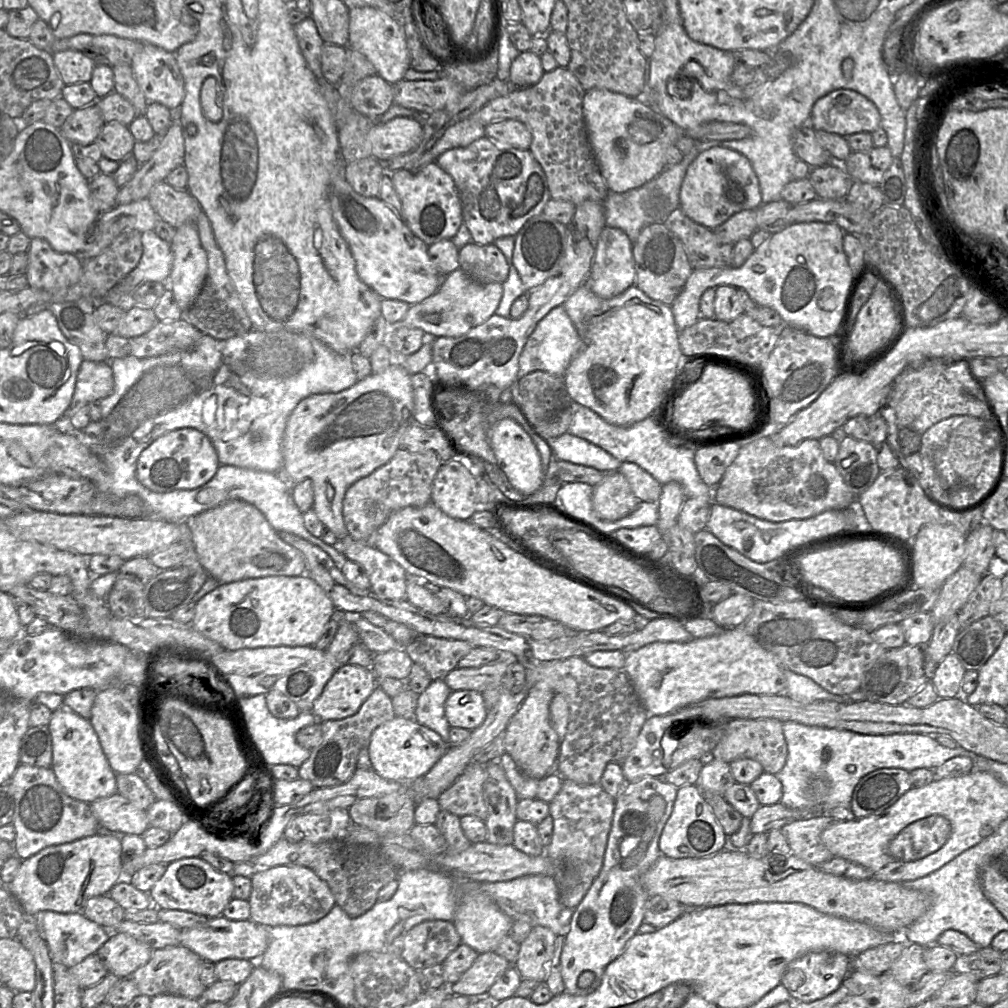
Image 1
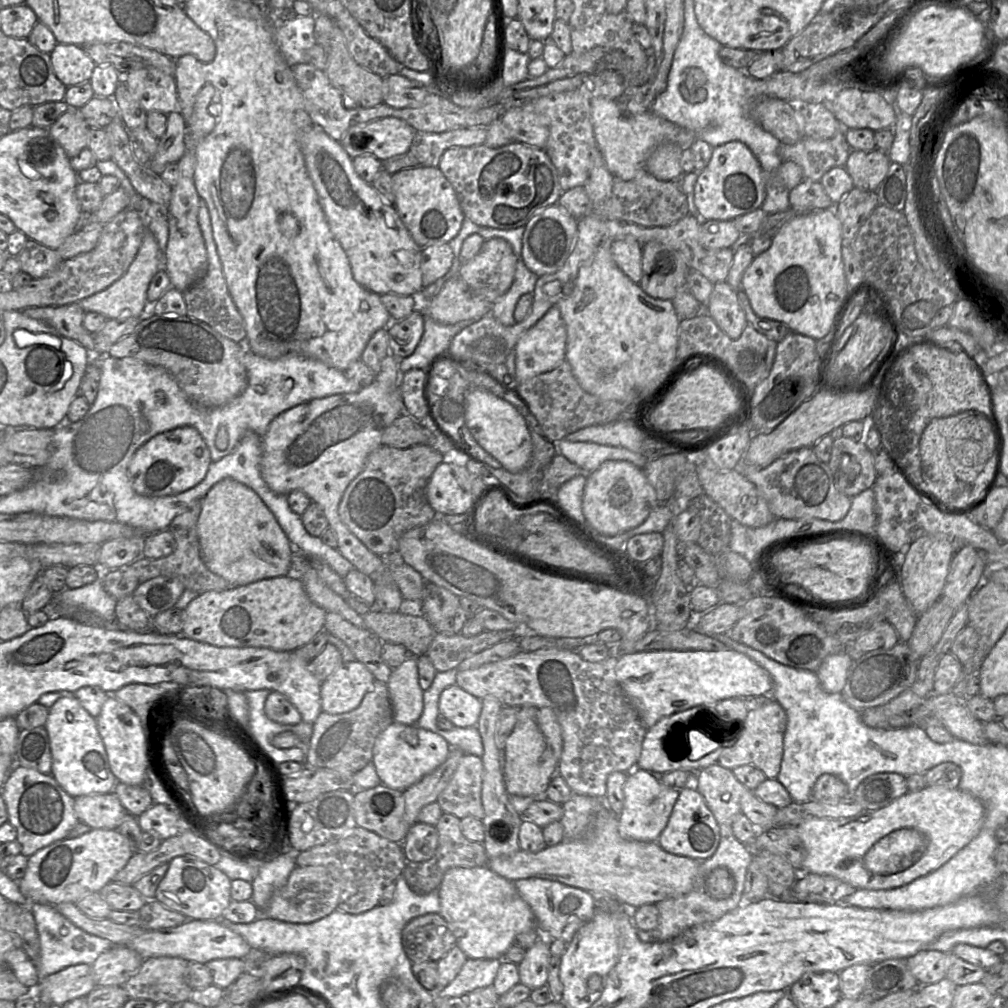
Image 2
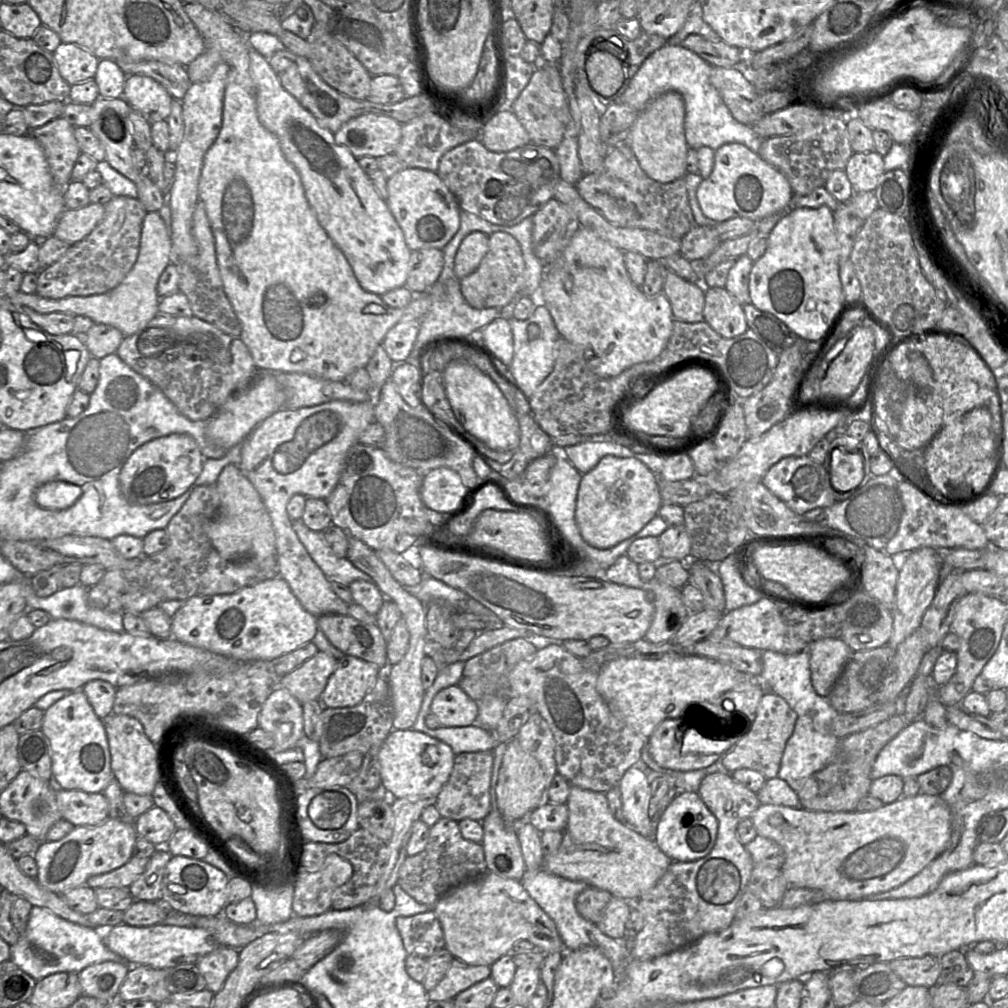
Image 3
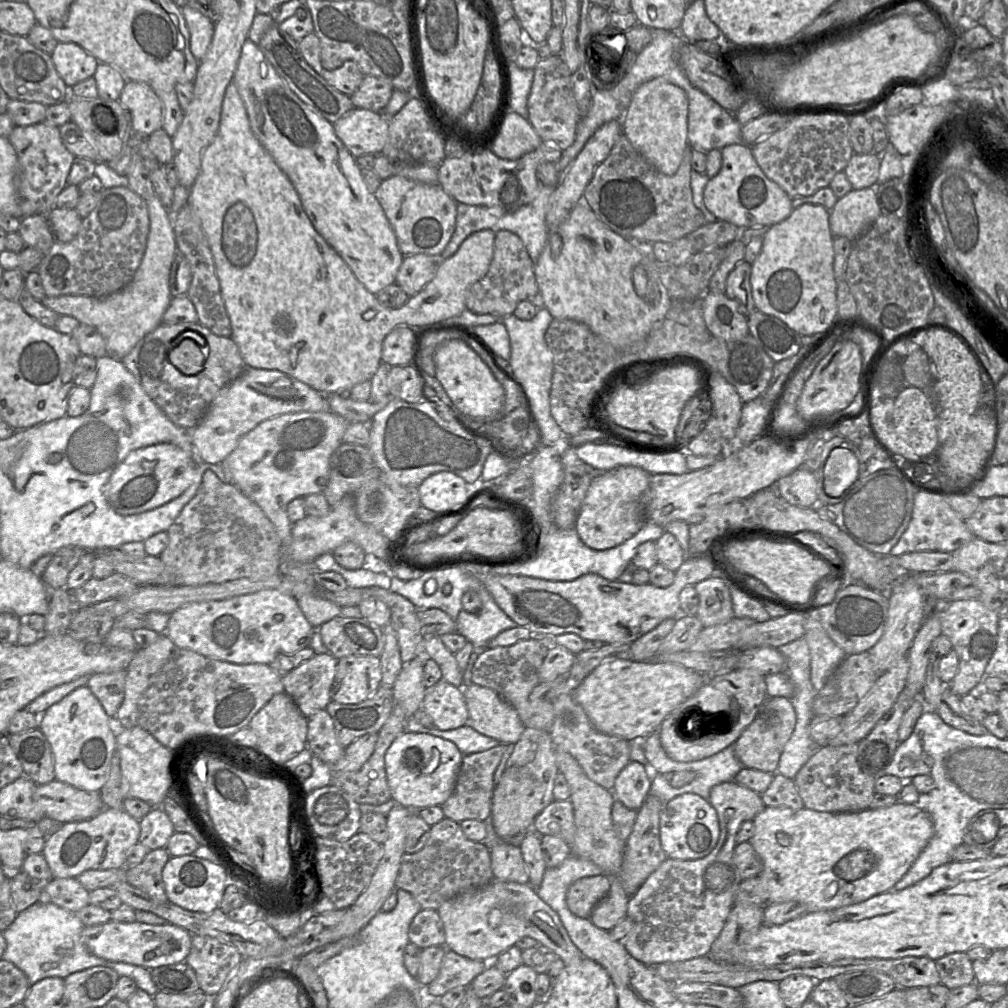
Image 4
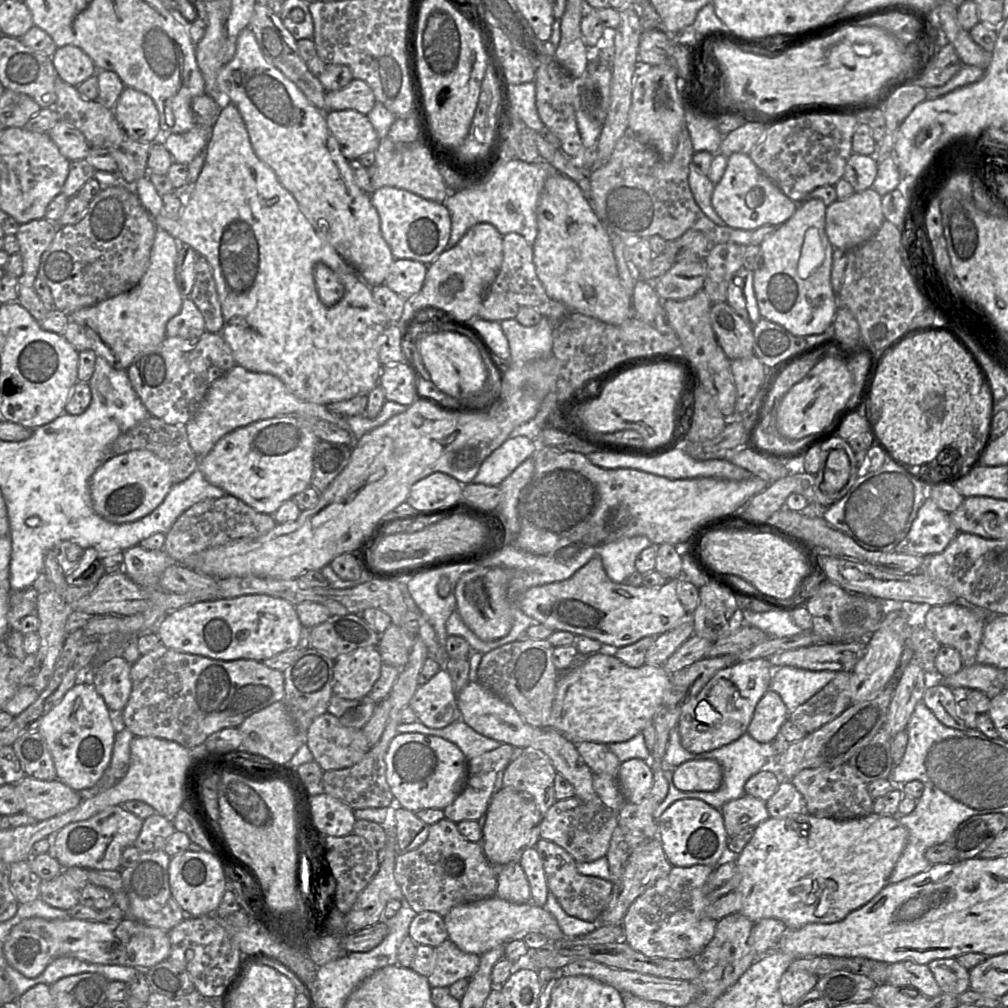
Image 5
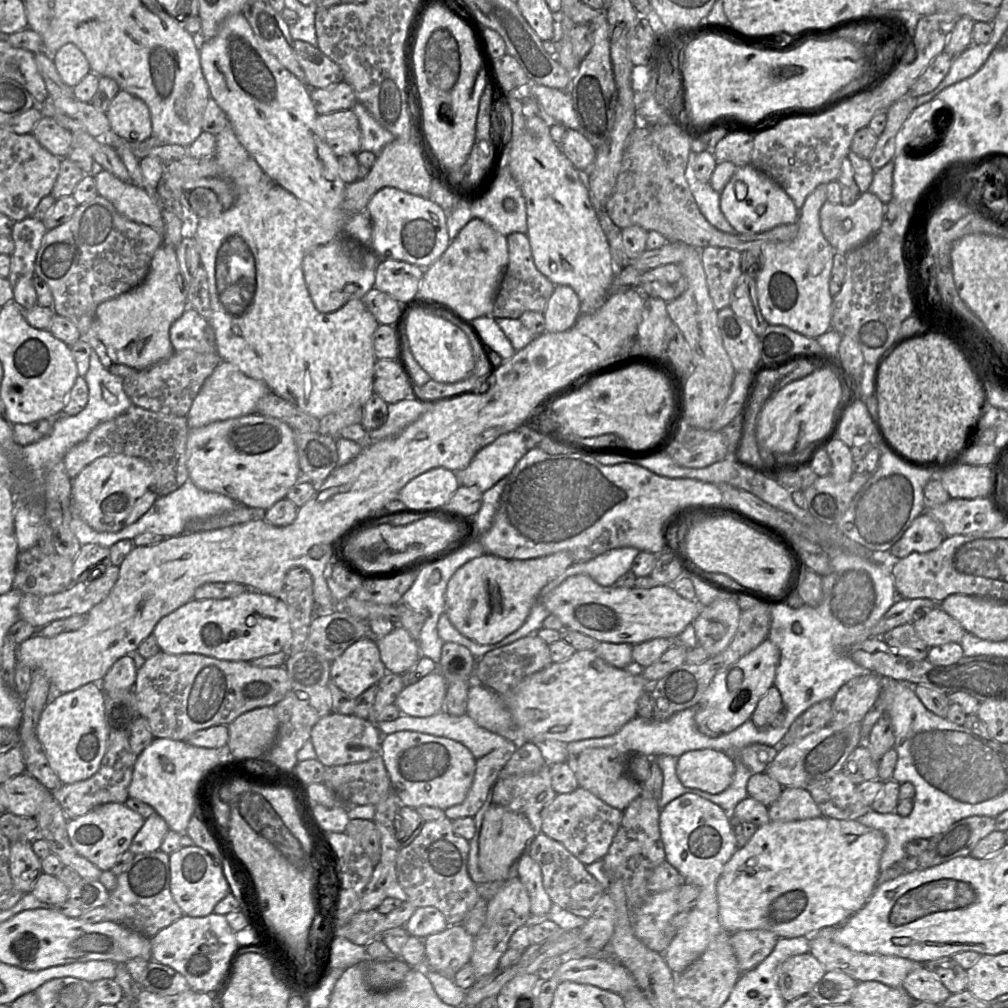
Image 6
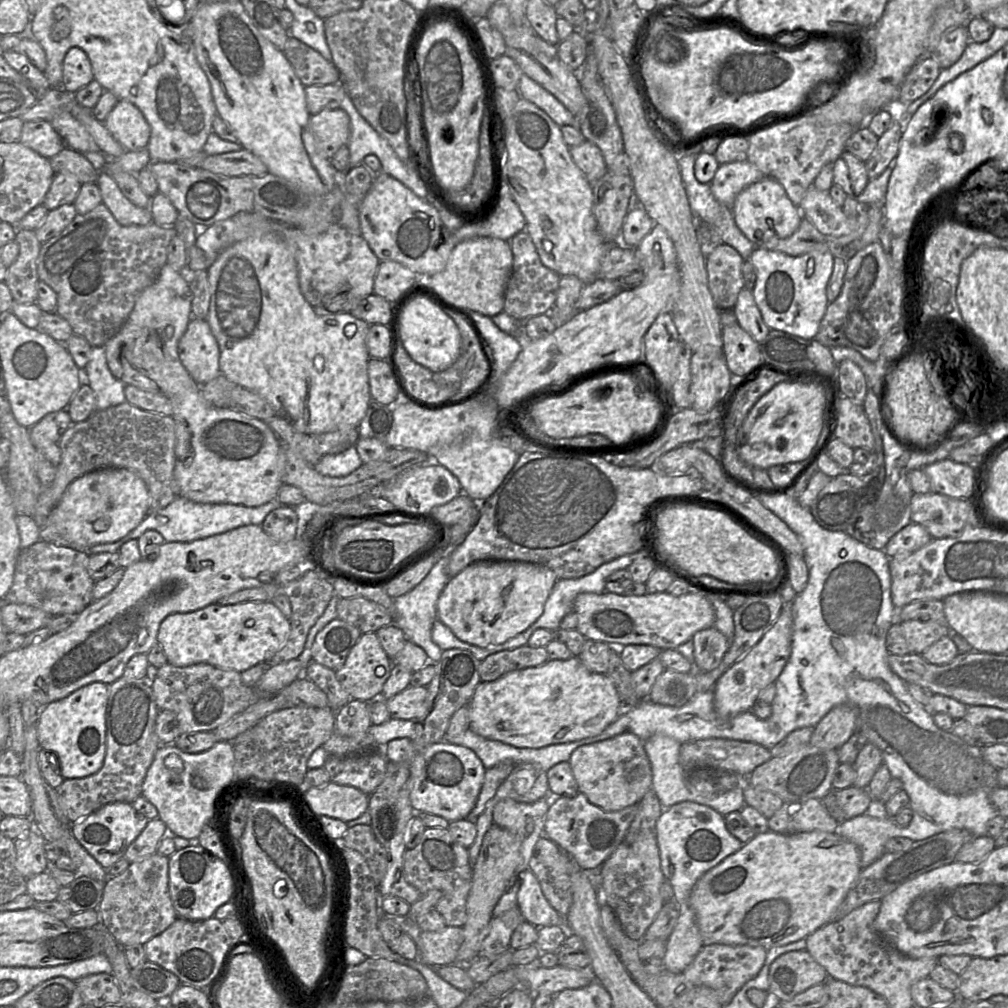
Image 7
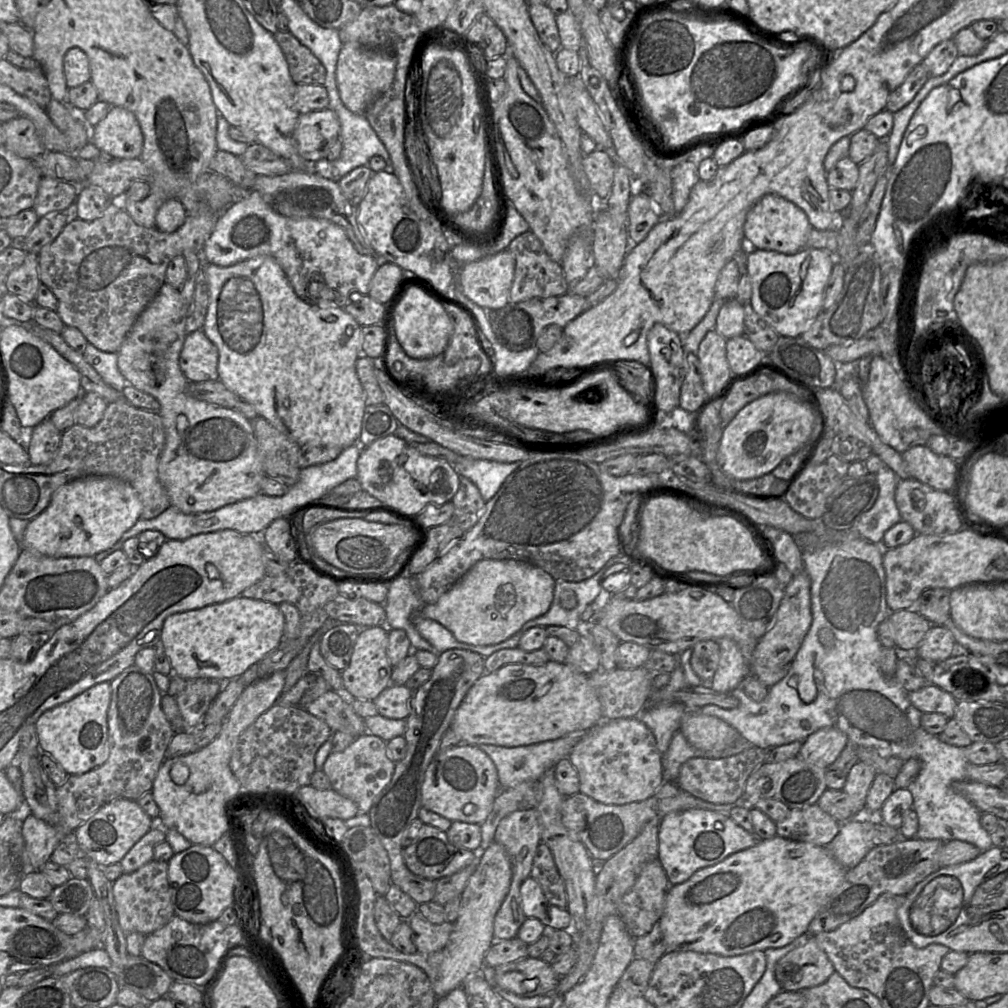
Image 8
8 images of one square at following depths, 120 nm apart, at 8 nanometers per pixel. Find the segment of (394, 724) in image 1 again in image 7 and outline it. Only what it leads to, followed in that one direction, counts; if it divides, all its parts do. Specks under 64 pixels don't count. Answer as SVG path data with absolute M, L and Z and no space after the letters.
M398 738L384 746L388 762L408 762L410 766L410 801L415 812L427 812L448 822L467 819L481 791L486 768L475 752L445 740L417 752L409 738Z

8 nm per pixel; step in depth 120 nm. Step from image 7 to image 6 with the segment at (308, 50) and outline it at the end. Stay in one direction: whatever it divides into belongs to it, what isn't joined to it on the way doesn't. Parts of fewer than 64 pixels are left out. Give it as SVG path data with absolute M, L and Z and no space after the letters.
M294 40L293 49L305 73L305 84L309 88L326 88L344 81L340 66L317 46L302 40Z

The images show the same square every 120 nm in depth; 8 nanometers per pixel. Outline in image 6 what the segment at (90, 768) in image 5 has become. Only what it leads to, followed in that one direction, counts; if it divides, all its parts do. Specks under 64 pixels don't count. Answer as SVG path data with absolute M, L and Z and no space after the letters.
M91 682L50 700L40 717L36 735L62 785L89 779L99 770L107 751L105 692Z

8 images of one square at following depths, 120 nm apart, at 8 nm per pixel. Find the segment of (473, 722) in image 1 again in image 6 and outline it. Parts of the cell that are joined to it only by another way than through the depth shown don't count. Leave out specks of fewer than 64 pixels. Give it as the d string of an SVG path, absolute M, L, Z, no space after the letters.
M437 670L415 684L405 685L394 704L402 715L430 717L444 711L447 687L447 681Z

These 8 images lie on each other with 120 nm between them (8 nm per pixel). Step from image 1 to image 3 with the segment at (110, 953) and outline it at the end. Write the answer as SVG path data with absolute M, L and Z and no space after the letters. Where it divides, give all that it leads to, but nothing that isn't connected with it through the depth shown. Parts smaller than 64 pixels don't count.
M105 961L90 965L78 973L82 995L118 1000L119 988L130 970L129 965Z

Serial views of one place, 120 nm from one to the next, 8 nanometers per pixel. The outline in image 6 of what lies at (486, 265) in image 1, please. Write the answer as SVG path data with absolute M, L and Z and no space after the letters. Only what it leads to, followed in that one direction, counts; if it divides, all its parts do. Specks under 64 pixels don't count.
M514 232L506 238L508 245L508 265L490 316L495 319L519 319L526 311L543 313L554 291L555 285L535 266L527 234Z

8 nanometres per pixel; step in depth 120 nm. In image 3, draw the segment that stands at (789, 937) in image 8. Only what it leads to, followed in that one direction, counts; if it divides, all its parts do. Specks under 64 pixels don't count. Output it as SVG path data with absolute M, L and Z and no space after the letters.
M919 793L913 797L885 804L874 811L825 812L783 805L760 804L751 814L757 835L771 839L784 850L785 861L780 868L790 887L824 891L829 900L860 900L896 888L925 868L948 846L952 815L940 795Z

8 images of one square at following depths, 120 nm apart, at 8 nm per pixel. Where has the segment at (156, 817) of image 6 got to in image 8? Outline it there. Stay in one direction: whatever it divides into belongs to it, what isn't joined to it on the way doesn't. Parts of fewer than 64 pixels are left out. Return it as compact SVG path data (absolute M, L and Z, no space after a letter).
M151 828L122 858L123 873L132 873L154 860L154 847L166 840L166 832Z

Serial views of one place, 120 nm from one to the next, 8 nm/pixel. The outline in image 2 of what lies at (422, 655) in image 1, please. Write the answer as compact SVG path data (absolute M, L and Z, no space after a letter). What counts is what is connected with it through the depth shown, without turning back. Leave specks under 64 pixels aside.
M484 630L472 637L465 637L460 633L453 636L436 633L425 655L437 672L445 672L456 669L463 660L484 649L515 638L517 632L519 631Z

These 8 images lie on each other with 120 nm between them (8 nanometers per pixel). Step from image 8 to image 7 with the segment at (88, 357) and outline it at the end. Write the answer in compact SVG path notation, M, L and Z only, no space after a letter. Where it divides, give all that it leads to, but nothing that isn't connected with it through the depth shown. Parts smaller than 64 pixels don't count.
M92 347L90 360L83 371L83 377L95 394L96 411L105 410L111 406L126 401L126 384L111 373L103 347Z

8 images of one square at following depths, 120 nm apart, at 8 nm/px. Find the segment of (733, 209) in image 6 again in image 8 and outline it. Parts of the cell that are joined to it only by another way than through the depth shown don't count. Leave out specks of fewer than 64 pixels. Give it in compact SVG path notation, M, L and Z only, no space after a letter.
M766 194L747 213L744 237L753 248L793 255L807 246L811 229L802 209L777 194Z

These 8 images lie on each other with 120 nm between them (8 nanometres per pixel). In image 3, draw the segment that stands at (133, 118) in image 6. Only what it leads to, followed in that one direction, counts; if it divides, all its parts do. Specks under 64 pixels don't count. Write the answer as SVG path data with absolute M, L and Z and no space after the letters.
M136 74L127 76L123 98L150 124L166 120L174 100L160 83L150 77Z

